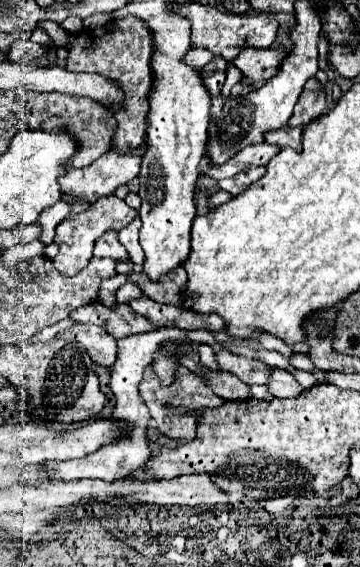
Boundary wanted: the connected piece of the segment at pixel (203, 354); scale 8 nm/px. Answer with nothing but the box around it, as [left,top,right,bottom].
[198,344,220,372]

